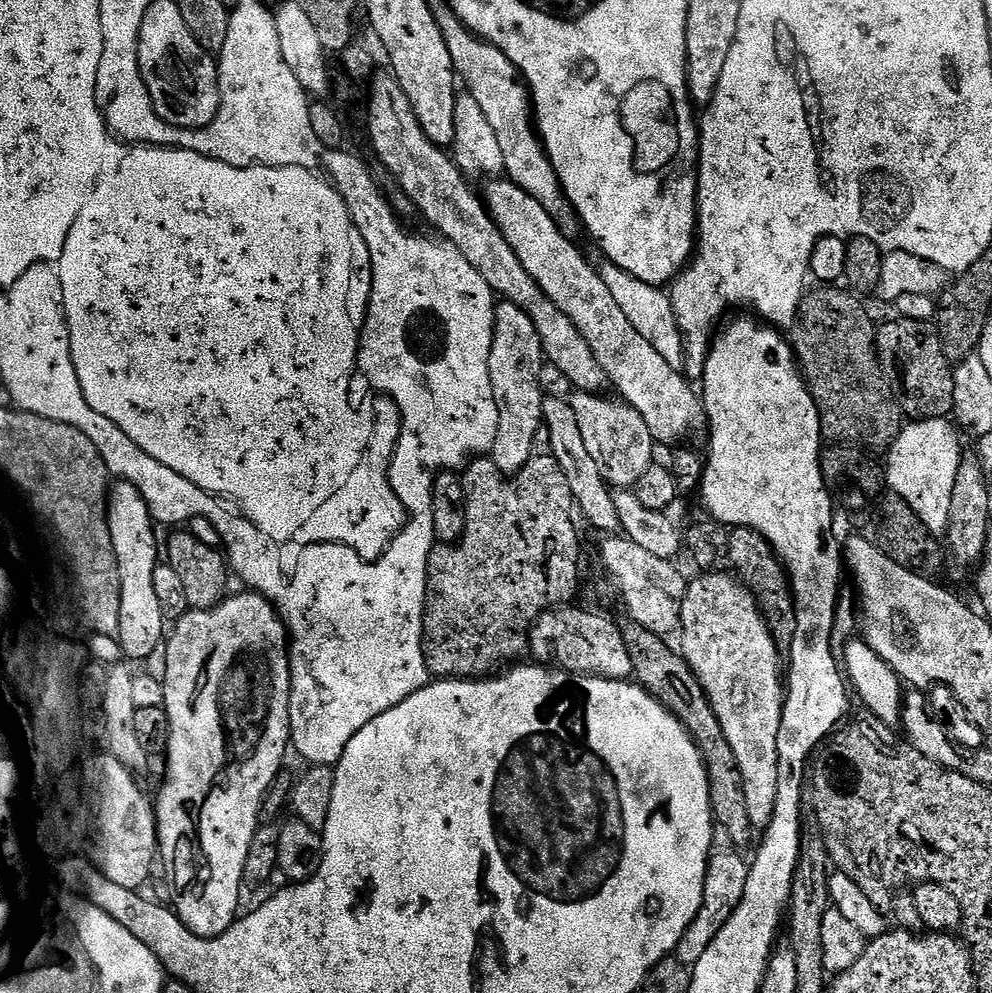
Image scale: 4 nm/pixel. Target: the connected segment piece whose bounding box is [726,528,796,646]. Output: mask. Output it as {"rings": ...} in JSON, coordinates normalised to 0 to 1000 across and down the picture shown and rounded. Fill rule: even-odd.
{"rings":[[[738,532],[735,535],[735,556],[732,564],[734,568],[738,567],[737,575],[758,595],[783,650],[797,649],[802,633],[798,588],[794,584],[790,567],[786,565],[776,546],[758,532]]]}

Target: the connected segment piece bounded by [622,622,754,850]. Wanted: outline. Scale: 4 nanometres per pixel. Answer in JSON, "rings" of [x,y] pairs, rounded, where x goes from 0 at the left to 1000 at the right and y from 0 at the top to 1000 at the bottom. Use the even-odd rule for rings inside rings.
{"rings":[[[640,626],[630,627],[627,632],[631,655],[635,655],[635,667],[639,667],[639,681],[646,692],[669,712],[674,713],[680,721],[685,722],[690,734],[702,746],[714,776],[716,806],[718,808],[718,825],[728,837],[734,841],[739,855],[757,855],[760,850],[760,835],[756,828],[756,819],[752,816],[752,796],[748,788],[748,775],[744,775],[744,763],[740,763],[740,755],[736,755],[736,747],[728,739],[728,727],[718,714],[714,700],[704,687],[698,673],[690,666],[689,660],[680,652],[672,648],[670,641],[656,636]]]}

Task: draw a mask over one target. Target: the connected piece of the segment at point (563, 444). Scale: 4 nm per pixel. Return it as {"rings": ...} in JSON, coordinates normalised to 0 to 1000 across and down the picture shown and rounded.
{"rings":[[[553,398],[548,404],[548,426],[550,439],[552,435],[552,447],[555,457],[563,461],[563,469],[571,477],[575,485],[577,502],[582,513],[585,512],[593,519],[593,524],[608,538],[617,538],[625,532],[623,514],[619,510],[619,495],[609,476],[606,475],[603,465],[595,461],[595,453],[591,453],[591,444],[587,442],[587,432],[583,430],[583,421],[579,418],[576,406],[565,399]]]}

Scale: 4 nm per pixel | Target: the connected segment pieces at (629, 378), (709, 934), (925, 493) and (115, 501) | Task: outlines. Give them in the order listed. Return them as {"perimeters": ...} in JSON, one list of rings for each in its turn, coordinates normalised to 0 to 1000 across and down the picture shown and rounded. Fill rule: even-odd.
{"perimeters":[[[[496,179],[486,192],[486,200],[496,223],[530,272],[548,295],[575,320],[591,340],[609,371],[614,384],[621,386],[624,398],[655,429],[658,444],[680,448],[690,445],[701,431],[711,430],[712,416],[707,400],[686,372],[675,369],[643,332],[627,316],[627,308],[619,304],[613,283],[606,271],[589,259],[589,254],[568,234],[566,223],[528,189],[511,179]],[[698,390],[698,391],[697,391]],[[680,443],[685,443],[681,444]]],[[[719,857],[714,864],[714,875],[712,876],[710,895],[708,896],[708,912],[704,916],[700,928],[696,928],[692,941],[688,941],[679,960],[680,966],[686,967],[692,972],[702,971],[704,965],[708,965],[708,961],[712,961],[712,957],[720,949],[724,937],[728,937],[728,933],[732,933],[732,928],[736,928],[740,916],[744,916],[744,908],[748,908],[748,900],[752,896],[752,884],[754,883],[756,870],[753,865],[749,866],[746,863],[749,861],[745,857],[733,857]]],[[[955,422],[919,423],[912,426],[905,441],[894,452],[893,487],[902,498],[909,503],[929,522],[929,526],[948,542],[956,535],[958,504],[962,497],[962,481],[970,458],[968,443]]],[[[122,482],[121,488],[111,495],[111,538],[115,542],[115,554],[119,558],[123,578],[123,622],[119,644],[132,661],[149,661],[166,644],[165,616],[167,608],[156,593],[157,535],[153,513],[142,490],[131,483]]]]}

